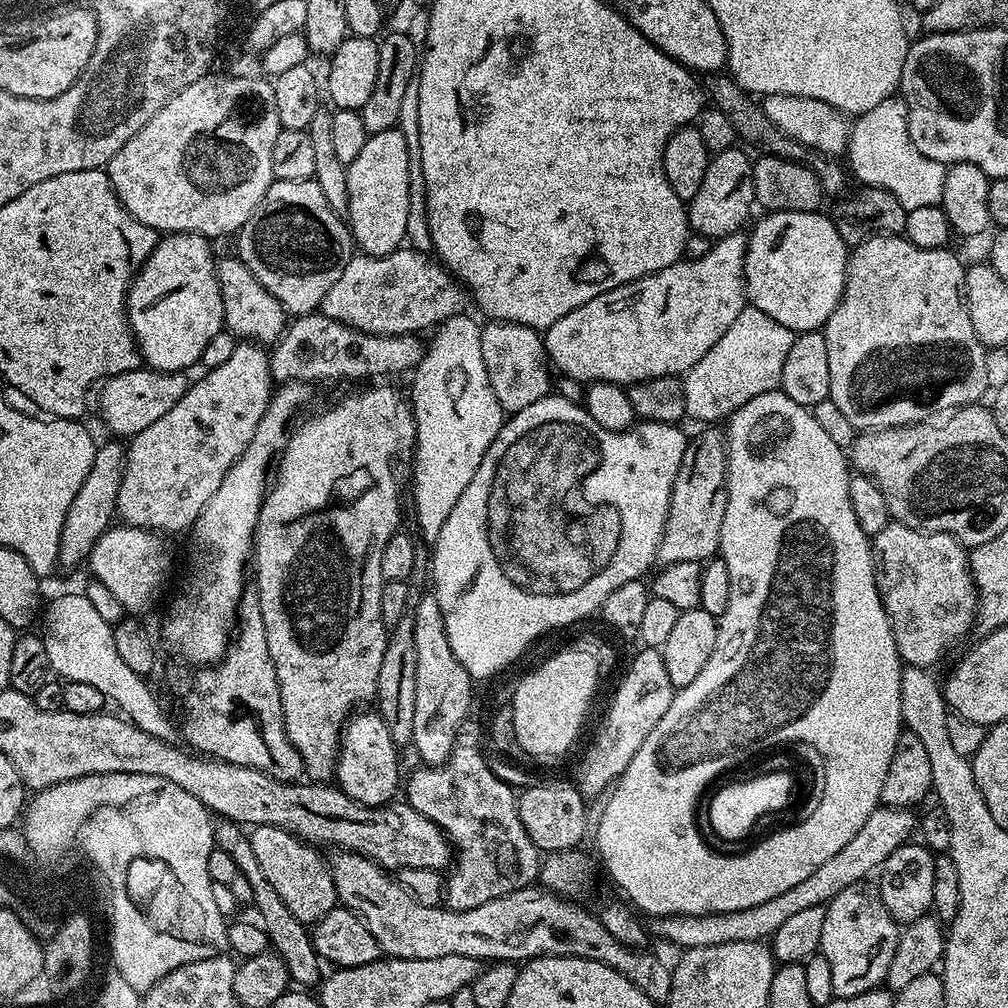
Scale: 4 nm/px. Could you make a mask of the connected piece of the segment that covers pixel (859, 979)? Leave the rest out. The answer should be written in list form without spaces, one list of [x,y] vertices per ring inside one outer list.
[[[861,882],[846,886],[826,905],[819,953],[830,962],[833,997],[866,994],[887,981],[890,958],[894,958],[896,940],[901,934],[898,921],[886,910],[879,887]]]

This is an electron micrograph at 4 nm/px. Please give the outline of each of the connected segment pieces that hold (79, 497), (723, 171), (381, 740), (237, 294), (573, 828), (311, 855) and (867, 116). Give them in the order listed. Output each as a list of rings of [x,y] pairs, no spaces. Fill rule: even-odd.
[[[108,438],[105,444],[101,443],[97,447],[94,462],[90,462],[90,474],[86,474],[86,482],[82,482],[78,494],[74,494],[74,502],[70,502],[70,510],[66,510],[66,518],[62,522],[59,559],[61,565],[81,565],[91,552],[96,539],[108,531],[113,523],[117,515],[118,486],[122,484],[125,455],[125,445],[116,438]]]
[[[733,146],[715,153],[706,166],[702,186],[694,198],[687,201],[688,226],[697,236],[723,238],[731,232],[741,231],[749,223],[748,215],[756,204],[754,178],[752,177],[753,157],[748,157],[740,146]]]
[[[360,710],[349,719],[343,736],[340,737],[340,757],[336,759],[335,783],[354,802],[364,804],[368,808],[379,808],[381,804],[389,803],[396,792],[396,787],[401,787],[402,776],[400,780],[400,756],[398,746],[394,738],[390,738],[390,730],[386,730],[386,722],[380,717],[379,712],[375,710]]]
[[[232,254],[225,260],[217,259],[216,277],[218,290],[222,294],[225,329],[234,333],[240,342],[251,342],[261,346],[275,344],[290,323],[289,313],[284,311],[278,298],[274,298],[274,294],[270,294],[270,290],[266,290],[266,286],[262,286],[262,282],[258,282],[254,274],[250,274],[248,267],[240,261],[239,255]]]
[[[532,784],[518,796],[518,818],[541,853],[570,852],[581,847],[588,827],[588,804],[579,787],[572,784]]]
[[[269,824],[255,825],[248,841],[250,850],[254,850],[254,858],[258,858],[258,866],[262,866],[262,874],[266,874],[266,882],[274,886],[274,891],[282,898],[282,902],[286,902],[294,918],[306,926],[312,926],[329,910],[337,907],[336,887],[329,861],[323,860],[311,843],[305,842],[294,832]]]
[[[899,95],[887,96],[874,106],[874,110],[859,113],[851,121],[846,164],[851,175],[860,179],[861,185],[886,189],[902,202],[904,208],[934,207],[942,202],[945,165],[934,162],[934,158],[926,158],[926,154],[919,152],[918,146],[910,142],[908,107]]]

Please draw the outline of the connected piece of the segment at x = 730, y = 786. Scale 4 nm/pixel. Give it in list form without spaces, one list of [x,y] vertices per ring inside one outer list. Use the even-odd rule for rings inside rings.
[[[777,390],[777,391],[774,391],[774,392],[767,392],[767,393],[766,393],[766,394],[758,394],[758,398],[750,398],[750,402],[746,402],[746,403],[745,403],[745,404],[743,404],[743,406],[742,406],[742,407],[740,407],[740,408],[739,408],[739,409],[738,409],[738,410],[737,410],[737,411],[736,411],[736,412],[733,412],[733,413],[732,413],[732,415],[731,415],[731,416],[729,416],[729,417],[728,417],[728,419],[727,419],[727,421],[726,421],[726,439],[727,439],[727,442],[728,442],[728,497],[727,497],[727,498],[726,498],[726,518],[722,518],[722,534],[721,534],[721,535],[720,535],[720,551],[719,551],[719,553],[718,553],[718,556],[719,556],[719,559],[722,559],[722,560],[724,560],[724,561],[725,561],[725,562],[726,562],[726,570],[727,570],[727,571],[728,571],[728,573],[729,573],[729,574],[730,574],[730,602],[726,602],[726,610],[725,610],[725,611],[724,611],[724,612],[723,612],[723,614],[721,614],[721,615],[720,615],[720,616],[719,616],[719,617],[718,617],[718,623],[717,623],[717,626],[716,626],[716,629],[717,629],[717,630],[718,630],[718,638],[717,638],[717,639],[716,639],[716,641],[715,641],[715,642],[714,642],[714,654],[710,654],[710,662],[706,662],[706,666],[702,666],[702,671],[701,671],[701,672],[699,672],[699,674],[698,674],[698,678],[694,678],[694,682],[690,682],[690,686],[686,686],[686,687],[685,687],[685,688],[682,688],[682,689],[679,689],[679,691],[677,691],[677,692],[676,692],[676,693],[675,693],[675,695],[673,695],[673,698],[672,698],[672,701],[671,701],[671,702],[670,702],[670,710],[666,710],[666,714],[662,714],[662,722],[658,722],[658,726],[654,726],[654,730],[650,730],[650,738],[646,738],[646,742],[642,742],[642,750],[638,750],[638,754],[634,754],[634,759],[632,759],[632,760],[631,760],[631,761],[630,761],[630,766],[626,766],[626,770],[625,770],[625,771],[624,771],[624,773],[622,773],[622,775],[621,775],[621,776],[620,776],[620,778],[619,778],[619,780],[617,780],[617,781],[616,781],[616,783],[615,783],[615,785],[614,785],[614,787],[613,787],[613,788],[612,788],[612,789],[611,789],[611,791],[609,791],[609,792],[608,792],[608,793],[607,793],[607,796],[606,796],[606,799],[605,799],[605,800],[604,800],[604,809],[603,809],[603,810],[602,810],[602,822],[598,822],[598,826],[597,826],[597,827],[596,827],[596,828],[595,828],[595,829],[594,829],[594,836],[596,836],[596,848],[597,848],[597,850],[598,850],[598,851],[600,851],[600,860],[601,860],[601,861],[600,861],[600,860],[599,860],[599,863],[600,863],[600,864],[601,864],[601,865],[602,865],[602,868],[603,868],[603,864],[602,864],[602,863],[604,863],[604,868],[605,868],[605,870],[606,870],[606,871],[608,871],[608,872],[609,872],[609,874],[610,874],[610,875],[612,875],[612,880],[613,880],[613,882],[614,882],[614,883],[616,883],[616,884],[617,884],[617,886],[618,886],[618,887],[620,887],[620,888],[621,888],[621,890],[622,890],[622,891],[624,891],[624,892],[625,892],[625,894],[626,894],[626,895],[628,895],[628,896],[629,896],[629,898],[628,898],[628,897],[627,897],[627,899],[628,899],[628,900],[629,900],[629,901],[631,901],[631,903],[632,903],[632,904],[633,904],[633,905],[635,905],[635,907],[636,907],[636,908],[637,908],[637,909],[639,909],[639,911],[640,911],[640,912],[641,912],[641,913],[643,913],[643,915],[644,915],[644,916],[645,916],[645,917],[647,917],[647,916],[646,916],[646,915],[648,915],[648,918],[659,918],[659,917],[662,917],[662,916],[709,916],[709,915],[710,915],[710,914],[718,914],[718,913],[719,913],[719,912],[733,912],[733,911],[734,911],[734,910],[747,910],[747,909],[749,909],[749,907],[750,907],[750,906],[758,906],[758,902],[770,902],[770,898],[775,898],[775,897],[776,897],[776,895],[778,895],[778,894],[782,894],[782,893],[783,893],[783,892],[785,892],[785,890],[790,890],[790,889],[791,889],[791,888],[792,888],[792,887],[794,887],[794,885],[795,885],[795,884],[797,884],[797,883],[798,883],[798,882],[806,882],[806,878],[810,878],[810,874],[814,874],[814,870],[818,870],[818,866],[822,866],[822,862],[826,862],[826,861],[827,861],[827,860],[829,860],[829,858],[834,858],[834,854],[838,854],[838,850],[842,850],[842,846],[846,846],[846,842],[850,842],[850,838],[854,838],[854,834],[858,834],[858,830],[862,830],[862,826],[863,826],[863,825],[864,825],[864,823],[865,823],[865,822],[866,822],[866,818],[870,818],[870,814],[874,814],[874,810],[875,810],[875,809],[876,809],[876,808],[879,808],[879,807],[881,807],[881,803],[880,803],[880,795],[881,795],[881,794],[882,794],[882,782],[886,782],[886,770],[890,770],[890,758],[894,758],[894,746],[898,746],[898,738],[899,738],[899,737],[900,737],[900,733],[901,733],[901,731],[902,731],[902,725],[903,725],[903,723],[904,723],[904,719],[903,719],[903,718],[902,718],[902,661],[901,661],[901,659],[900,659],[900,655],[899,655],[899,654],[898,654],[898,646],[897,646],[897,645],[896,645],[896,643],[895,643],[895,642],[894,642],[894,630],[893,630],[893,629],[892,629],[892,627],[891,627],[891,626],[890,626],[890,622],[889,622],[889,621],[888,621],[888,615],[887,615],[887,614],[886,614],[886,610],[885,610],[885,609],[884,609],[884,603],[883,603],[883,602],[882,602],[882,598],[881,598],[881,597],[880,597],[880,586],[879,586],[879,583],[878,583],[878,573],[877,573],[877,570],[876,570],[876,562],[875,562],[875,559],[874,559],[874,553],[873,553],[873,550],[872,550],[872,545],[871,545],[871,543],[870,543],[870,538],[869,538],[869,536],[868,536],[868,535],[867,535],[867,534],[866,534],[866,533],[865,533],[865,532],[864,532],[864,531],[863,531],[863,530],[862,530],[862,526],[858,526],[858,518],[854,518],[854,510],[853,510],[853,508],[851,508],[851,506],[850,506],[850,494],[849,494],[849,493],[848,493],[848,491],[849,491],[849,490],[850,490],[850,482],[849,482],[849,481],[848,481],[848,478],[849,478],[849,475],[850,475],[850,460],[849,460],[849,457],[848,457],[848,456],[847,456],[847,455],[846,455],[846,452],[845,452],[845,449],[842,449],[842,448],[840,448],[840,447],[839,447],[839,446],[838,446],[838,442],[834,442],[834,441],[833,441],[833,440],[832,440],[832,439],[831,439],[831,438],[829,438],[829,436],[827,436],[827,435],[826,435],[826,434],[825,434],[825,432],[824,432],[824,431],[823,431],[823,430],[822,430],[822,426],[818,426],[818,422],[814,422],[814,418],[813,418],[813,417],[812,417],[812,414],[811,414],[811,411],[809,411],[809,409],[807,409],[807,408],[804,408],[804,407],[802,407],[802,406],[801,406],[801,404],[799,404],[799,403],[798,403],[798,402],[794,402],[794,398],[790,398],[790,397],[789,397],[789,396],[788,396],[788,395],[786,395],[786,394],[785,394],[785,393],[784,393],[784,391],[782,391],[782,390]],[[763,748],[772,748],[772,749],[770,749],[770,750],[769,750],[769,752],[764,752],[764,753],[762,753],[762,754],[761,754],[761,756],[756,756],[756,757],[754,757],[754,758],[753,758],[753,760],[752,760],[752,761],[750,761],[750,762],[749,762],[749,764],[744,764],[744,765],[742,765],[742,766],[741,766],[741,768],[736,768],[736,769],[734,769],[734,770],[733,770],[733,772],[728,772],[728,773],[726,773],[726,774],[725,774],[725,776],[724,776],[724,777],[722,777],[722,778],[721,778],[721,780],[720,780],[720,781],[718,781],[718,782],[717,782],[717,784],[712,784],[712,785],[710,785],[710,786],[709,786],[709,788],[708,788],[708,793],[706,793],[706,794],[705,794],[705,796],[704,796],[704,801],[702,801],[702,802],[701,802],[701,804],[700,804],[700,832],[699,832],[699,830],[698,830],[698,829],[696,829],[696,803],[698,803],[698,802],[699,802],[699,800],[700,800],[700,795],[702,795],[702,794],[703,794],[703,792],[704,792],[704,787],[706,787],[706,786],[707,786],[707,784],[708,784],[708,783],[710,783],[710,782],[711,782],[711,780],[712,780],[712,779],[714,779],[714,778],[715,778],[715,776],[720,776],[720,775],[722,775],[722,774],[723,774],[723,772],[724,772],[724,771],[726,771],[726,770],[727,770],[727,768],[732,768],[732,767],[734,767],[734,766],[735,766],[735,764],[736,764],[736,763],[738,763],[738,762],[739,762],[739,760],[744,760],[744,759],[746,759],[746,758],[747,758],[747,756],[748,756],[748,755],[750,755],[750,754],[751,754],[751,752],[760,752],[760,751],[762,751],[762,750],[763,750]],[[815,804],[816,804],[816,809],[814,809],[814,810],[813,810],[813,812],[812,812],[812,813],[810,813],[810,814],[809,814],[809,816],[808,816],[808,817],[806,817],[806,818],[805,818],[805,820],[804,820],[804,821],[802,821],[802,822],[801,822],[801,824],[796,824],[796,823],[798,823],[798,822],[799,822],[799,820],[800,820],[800,808],[812,808],[812,807],[814,807],[814,806],[815,806]],[[620,812],[621,812],[621,814],[622,814],[622,815],[624,815],[624,816],[632,816],[632,815],[634,815],[634,814],[635,814],[635,812],[636,812],[636,820],[620,820]],[[768,831],[772,831],[772,832],[776,832],[776,833],[774,833],[774,834],[773,834],[773,836],[768,836],[768,837],[766,837],[766,838],[765,838],[765,840],[764,840],[764,841],[762,841],[762,842],[761,842],[761,844],[756,844],[756,843],[758,843],[758,842],[759,842],[759,840],[760,840],[760,839],[762,839],[762,838],[763,838],[763,836],[764,836],[764,835],[766,835],[766,834],[767,834],[767,832],[768,832]],[[703,839],[704,839],[704,840],[705,840],[705,842],[706,842],[706,843],[708,843],[708,844],[709,844],[709,846],[710,846],[710,847],[712,847],[712,848],[713,848],[713,850],[714,850],[714,851],[716,851],[716,852],[720,852],[720,851],[722,851],[722,850],[723,850],[723,848],[724,848],[724,847],[726,847],[726,846],[727,846],[727,844],[728,844],[728,840],[729,840],[729,844],[728,844],[728,848],[729,848],[729,850],[730,850],[730,851],[732,851],[732,852],[736,852],[736,851],[738,851],[738,850],[739,850],[739,848],[748,848],[748,847],[750,847],[750,846],[751,846],[751,844],[756,844],[756,845],[754,845],[754,846],[753,846],[753,848],[752,848],[752,849],[750,849],[750,850],[749,850],[749,852],[744,852],[744,853],[742,853],[742,854],[741,854],[741,856],[719,856],[719,854],[718,854],[718,853],[716,853],[716,852],[711,852],[711,850],[710,850],[710,849],[708,849],[708,848],[707,848],[707,846],[706,846],[706,845],[704,845],[704,840],[703,840]]]

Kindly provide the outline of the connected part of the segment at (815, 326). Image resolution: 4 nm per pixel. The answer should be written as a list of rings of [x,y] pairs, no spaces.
[[[823,211],[814,212],[768,212],[751,225],[752,232],[747,233],[748,245],[744,259],[744,291],[749,305],[762,314],[770,314],[774,322],[782,322],[791,332],[818,332],[834,314],[838,302],[844,293],[846,270],[848,269],[849,245],[844,243],[842,234],[838,234],[831,215]]]

